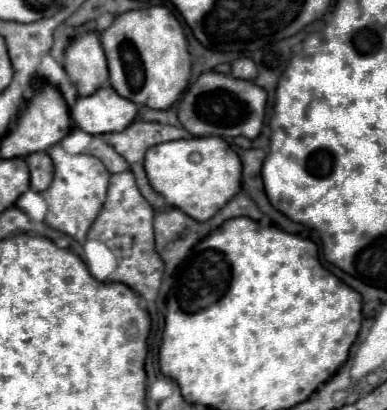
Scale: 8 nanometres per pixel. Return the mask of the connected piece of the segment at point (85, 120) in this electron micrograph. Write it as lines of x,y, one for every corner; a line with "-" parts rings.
100,88
92,96
78,98
70,110
74,124
88,134
106,134
106,132
124,130
136,118
136,114
138,114
138,106
134,102
118,96
112,88

